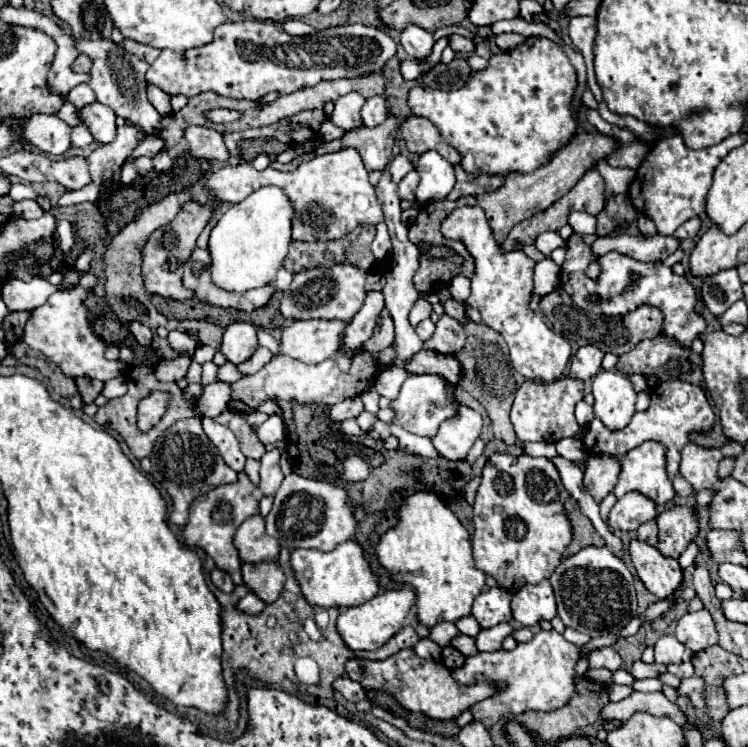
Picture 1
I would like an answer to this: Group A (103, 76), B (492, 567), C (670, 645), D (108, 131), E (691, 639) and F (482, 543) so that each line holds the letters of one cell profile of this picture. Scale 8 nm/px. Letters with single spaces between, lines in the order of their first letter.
A
B F
C
D
E

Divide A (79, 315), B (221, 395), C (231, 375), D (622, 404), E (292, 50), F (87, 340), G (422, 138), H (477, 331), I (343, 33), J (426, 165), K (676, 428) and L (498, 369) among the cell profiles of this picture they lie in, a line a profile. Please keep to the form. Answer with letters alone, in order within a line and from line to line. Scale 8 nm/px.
A F
B
C
D
E I
G
H L
J
K

